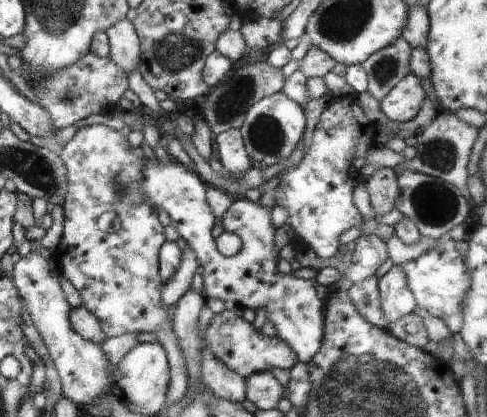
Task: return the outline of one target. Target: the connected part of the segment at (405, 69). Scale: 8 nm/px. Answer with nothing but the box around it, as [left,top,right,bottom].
[361,37,411,102]

